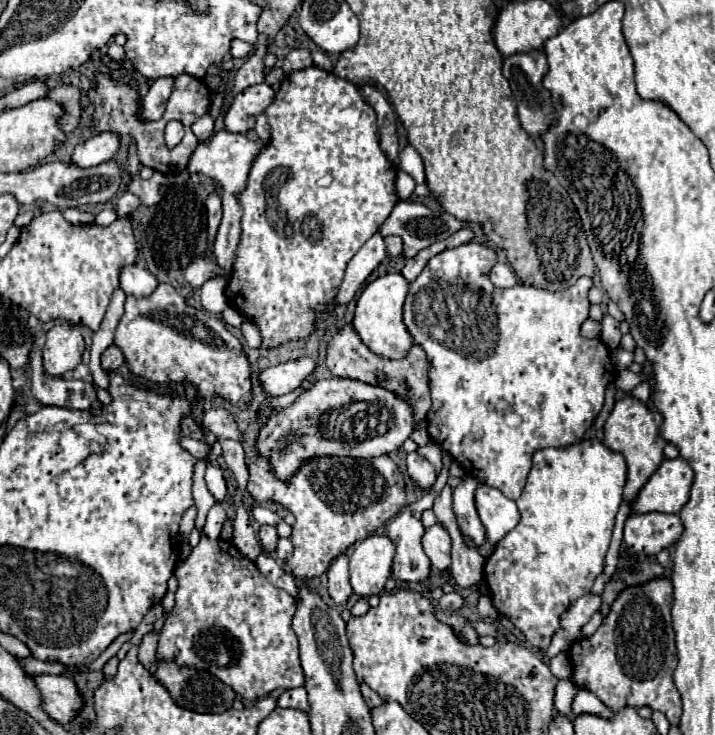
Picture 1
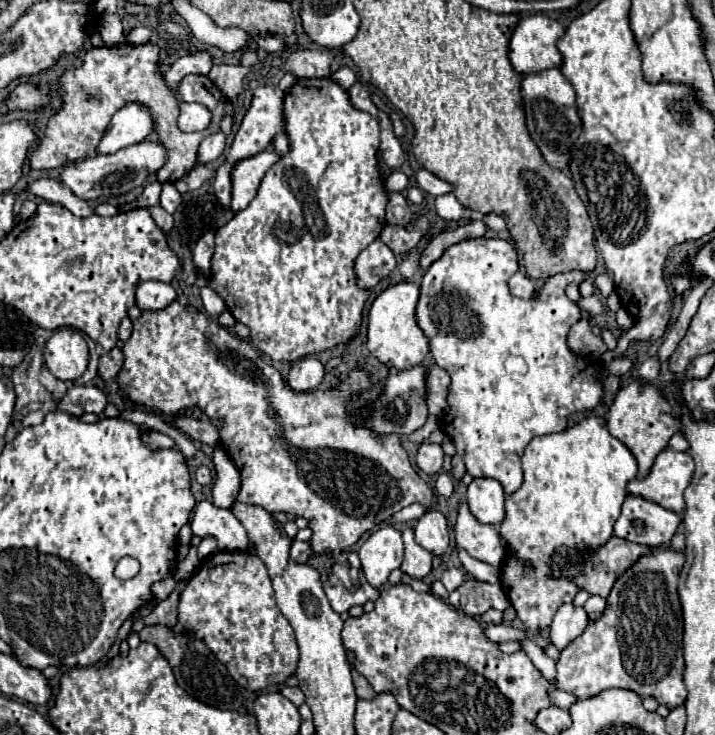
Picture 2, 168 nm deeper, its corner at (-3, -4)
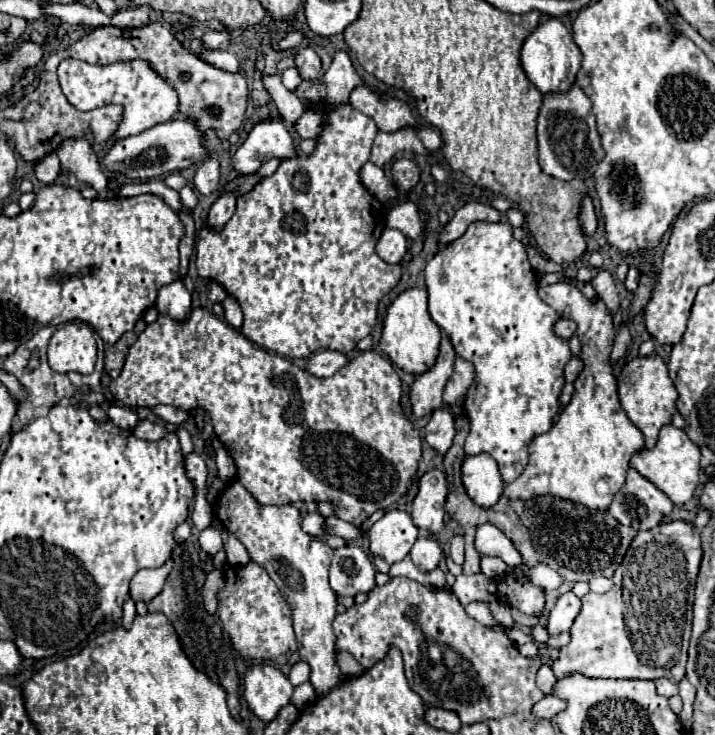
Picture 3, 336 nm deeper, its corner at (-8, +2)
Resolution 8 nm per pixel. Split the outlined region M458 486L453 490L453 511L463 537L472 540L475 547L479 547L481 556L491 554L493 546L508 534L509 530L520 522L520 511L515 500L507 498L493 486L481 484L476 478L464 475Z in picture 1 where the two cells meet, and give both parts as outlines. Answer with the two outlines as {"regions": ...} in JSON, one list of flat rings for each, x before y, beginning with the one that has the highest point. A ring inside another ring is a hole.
{"regions":[[[464,475,453,490,453,511,463,537,472,540,475,547,482,547,487,542,487,532,476,510,474,491,480,482,476,478]],[[481,484,474,491,476,510,486,528,487,542,479,547,481,556,491,554,493,546,520,522,520,511,515,500,507,498,493,486]]]}

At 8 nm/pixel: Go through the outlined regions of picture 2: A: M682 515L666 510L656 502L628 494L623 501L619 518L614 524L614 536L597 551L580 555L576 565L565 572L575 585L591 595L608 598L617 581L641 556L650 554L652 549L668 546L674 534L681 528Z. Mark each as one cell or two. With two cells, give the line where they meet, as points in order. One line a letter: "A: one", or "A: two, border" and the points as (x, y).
A: two, border (614, 535), (635, 543), (648, 545), (652, 548)

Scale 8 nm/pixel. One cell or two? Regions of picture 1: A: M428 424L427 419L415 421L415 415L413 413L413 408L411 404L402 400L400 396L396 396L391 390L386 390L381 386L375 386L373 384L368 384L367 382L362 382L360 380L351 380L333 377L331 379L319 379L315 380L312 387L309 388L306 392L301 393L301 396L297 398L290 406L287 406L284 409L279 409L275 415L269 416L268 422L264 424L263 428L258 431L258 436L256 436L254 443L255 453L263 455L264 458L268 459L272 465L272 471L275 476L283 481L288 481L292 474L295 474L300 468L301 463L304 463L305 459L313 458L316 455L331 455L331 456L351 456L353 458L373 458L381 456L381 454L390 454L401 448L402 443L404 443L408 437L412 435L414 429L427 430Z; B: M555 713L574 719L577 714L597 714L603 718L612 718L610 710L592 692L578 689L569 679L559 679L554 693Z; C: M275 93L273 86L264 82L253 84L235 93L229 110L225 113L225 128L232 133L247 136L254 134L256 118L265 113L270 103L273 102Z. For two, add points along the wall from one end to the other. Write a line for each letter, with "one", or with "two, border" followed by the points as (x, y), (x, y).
A: one
B: two, border (579, 689), (571, 700), (571, 713), (574, 717)
C: one

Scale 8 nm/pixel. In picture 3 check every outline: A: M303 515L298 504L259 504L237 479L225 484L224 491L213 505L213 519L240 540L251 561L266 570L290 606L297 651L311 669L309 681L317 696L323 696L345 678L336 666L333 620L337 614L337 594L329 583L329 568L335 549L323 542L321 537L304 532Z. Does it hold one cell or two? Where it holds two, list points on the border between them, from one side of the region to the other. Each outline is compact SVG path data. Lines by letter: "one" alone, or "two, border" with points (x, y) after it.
A: one

